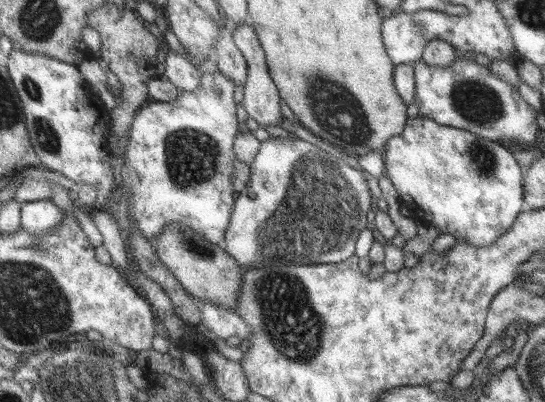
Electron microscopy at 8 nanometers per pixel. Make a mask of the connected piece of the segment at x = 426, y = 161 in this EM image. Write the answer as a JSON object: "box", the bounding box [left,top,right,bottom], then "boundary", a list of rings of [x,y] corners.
{"box":[382,117,523,247],"boundary":[[[427,117],[408,118],[404,131],[391,137],[382,151],[385,175],[394,184],[399,198],[416,215],[417,221],[433,225],[438,233],[450,233],[456,240],[482,247],[495,242],[506,233],[523,212],[523,174],[510,149],[500,142],[476,136],[463,129],[440,125]]]}

